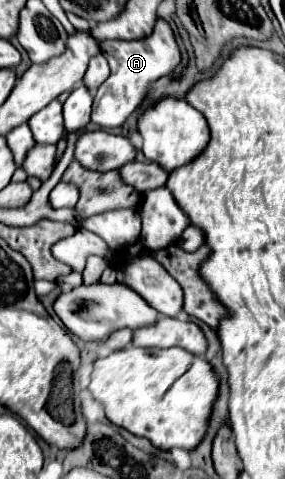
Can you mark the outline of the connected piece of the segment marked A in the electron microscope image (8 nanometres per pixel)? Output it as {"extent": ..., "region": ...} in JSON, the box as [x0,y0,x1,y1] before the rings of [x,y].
{"extent":[91,17,181,129],"region":[[[159,17],[155,23],[155,29],[149,37],[143,39],[131,39],[131,41],[103,41],[101,43],[101,53],[109,61],[111,75],[109,79],[97,89],[95,101],[93,101],[93,113],[91,121],[97,123],[99,127],[103,125],[105,129],[111,127],[121,127],[129,115],[145,101],[149,85],[165,75],[171,75],[179,65],[181,65],[181,49],[175,39],[175,33],[171,25]]]}

